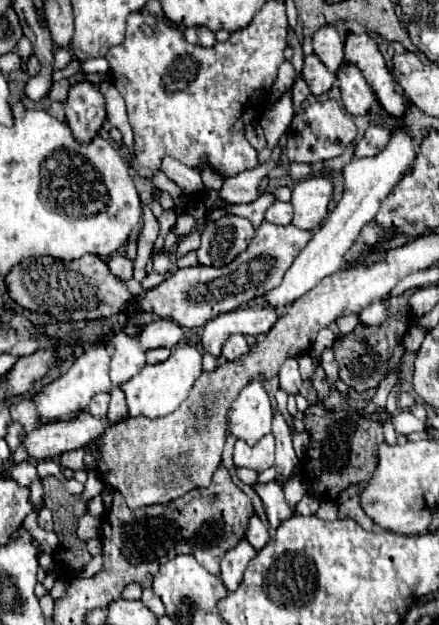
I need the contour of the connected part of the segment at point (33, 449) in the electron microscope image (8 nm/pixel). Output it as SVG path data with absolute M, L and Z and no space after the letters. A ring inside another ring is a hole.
M87 410L73 420L45 424L25 438L29 456L53 458L69 450L79 450L89 442L101 438L113 424L107 418L95 418Z

